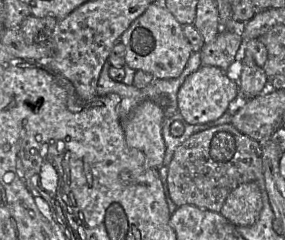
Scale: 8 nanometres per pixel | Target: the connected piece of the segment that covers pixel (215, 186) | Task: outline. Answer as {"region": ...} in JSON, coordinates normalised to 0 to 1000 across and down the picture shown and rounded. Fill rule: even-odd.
{"region":[[[793,513],[688,550],[642,588],[614,621],[589,688],[586,758],[596,821],[621,863],[667,850],[709,871],[772,883],[814,792],[846,767],[895,758],[923,738],[912,596],[842,550],[814,513]]]}

